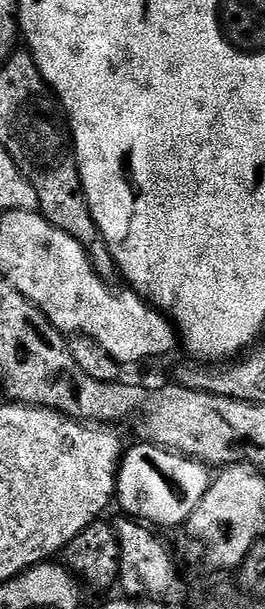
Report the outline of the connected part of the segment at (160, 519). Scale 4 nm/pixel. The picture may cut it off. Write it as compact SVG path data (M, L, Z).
M140 441L137 444L137 447L129 446L125 450L120 460L120 471L116 474L115 498L118 507L120 503L124 510L121 512L156 529L187 524L208 488L209 468L194 459L157 447L155 443Z

